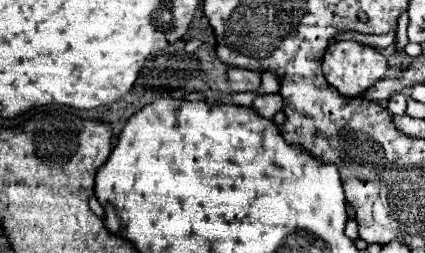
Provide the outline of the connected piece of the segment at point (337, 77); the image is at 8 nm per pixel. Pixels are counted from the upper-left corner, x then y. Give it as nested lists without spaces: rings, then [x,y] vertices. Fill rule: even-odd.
[[[341,40],[341,42],[333,42],[325,56],[323,56],[323,76],[325,80],[341,94],[347,98],[359,98],[363,96],[377,80],[387,76],[387,60],[381,52],[377,52],[371,46],[359,44],[355,40]]]

